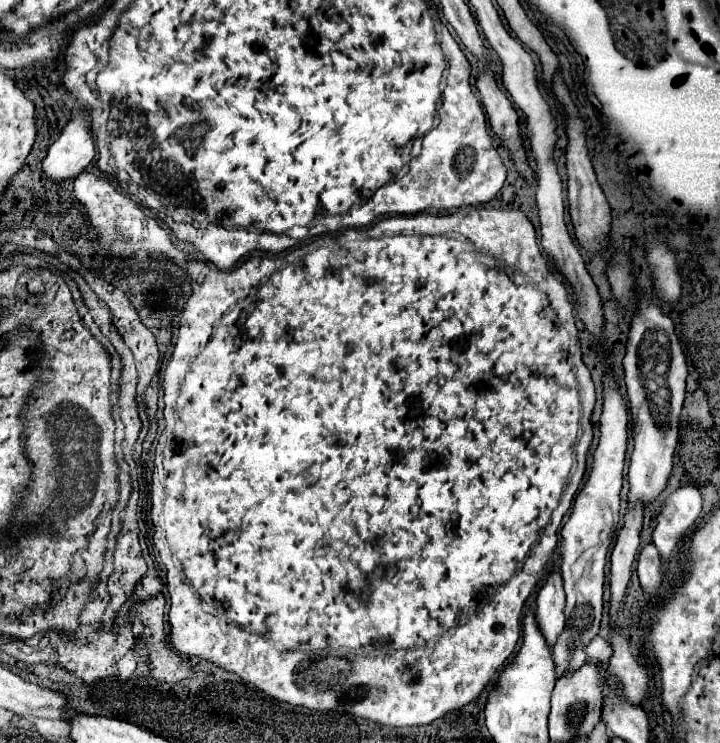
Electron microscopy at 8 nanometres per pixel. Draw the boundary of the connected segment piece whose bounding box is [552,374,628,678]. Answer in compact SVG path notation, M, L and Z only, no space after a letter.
M612 374L604 376L604 410L600 418L600 444L594 452L594 464L590 478L582 492L576 496L574 510L562 528L562 580L566 590L566 630L560 634L552 648L556 664L556 678L566 670L576 670L586 662L584 644L588 644L600 628L602 618L602 590L604 590L604 566L610 544L614 542L614 530L620 518L620 490L622 468L628 440L628 414L626 402L618 392L618 384Z

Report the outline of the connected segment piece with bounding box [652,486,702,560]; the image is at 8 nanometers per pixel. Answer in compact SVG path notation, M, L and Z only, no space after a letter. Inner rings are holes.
M684 486L668 496L658 514L654 528L654 544L664 560L670 560L678 550L680 536L692 528L702 512L702 496L698 488Z

